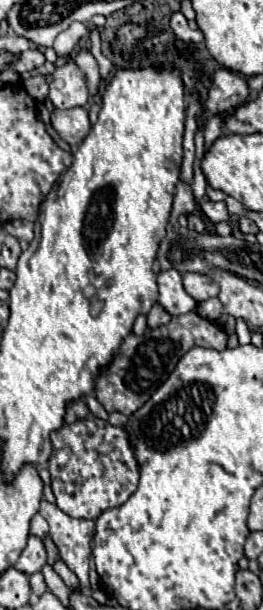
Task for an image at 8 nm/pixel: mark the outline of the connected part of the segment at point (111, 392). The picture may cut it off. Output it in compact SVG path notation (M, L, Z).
M197 311L173 317L169 325L147 329L143 337L129 333L123 339L121 351L115 355L111 365L99 375L95 383L95 397L107 409L107 413L119 411L123 415L135 413L159 385L173 373L179 357L193 347L207 347L223 351L227 347L227 333L213 321L203 319Z

